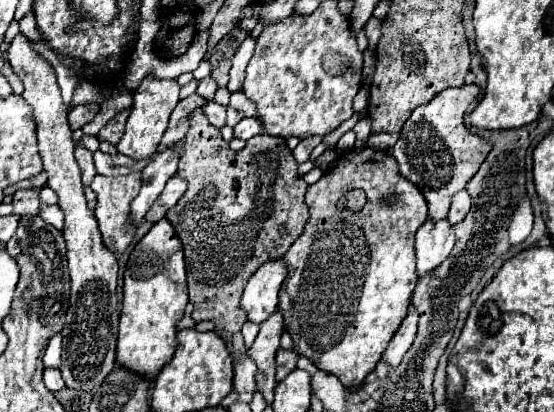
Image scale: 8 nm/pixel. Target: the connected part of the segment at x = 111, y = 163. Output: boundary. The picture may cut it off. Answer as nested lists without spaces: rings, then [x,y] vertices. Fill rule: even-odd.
[[[102,151],[94,153],[94,167],[100,175],[116,177],[119,175],[127,175],[132,171],[142,171],[150,159],[146,161],[135,161],[130,157],[126,157],[121,153],[116,155],[108,155]]]

